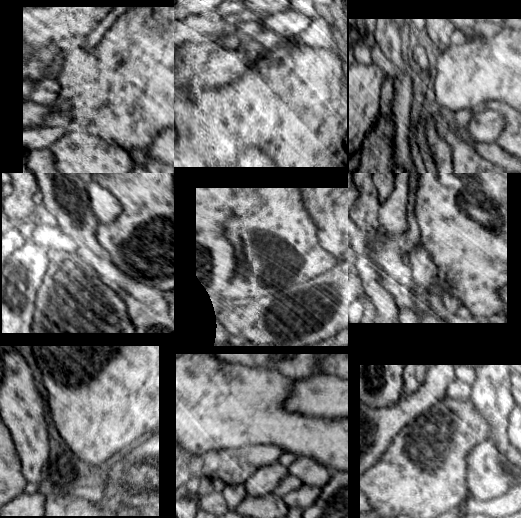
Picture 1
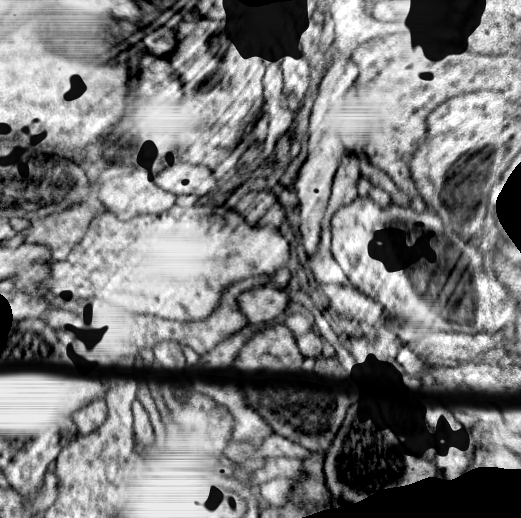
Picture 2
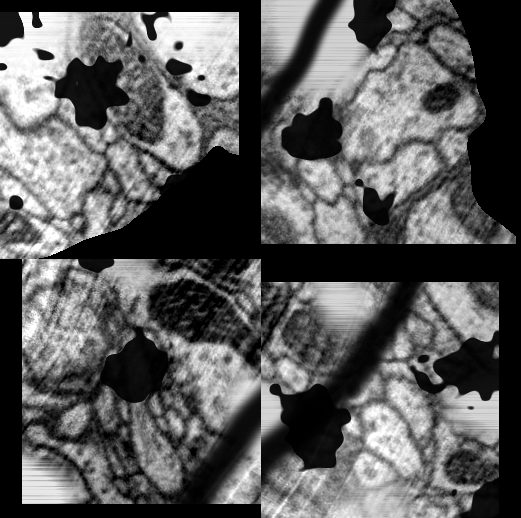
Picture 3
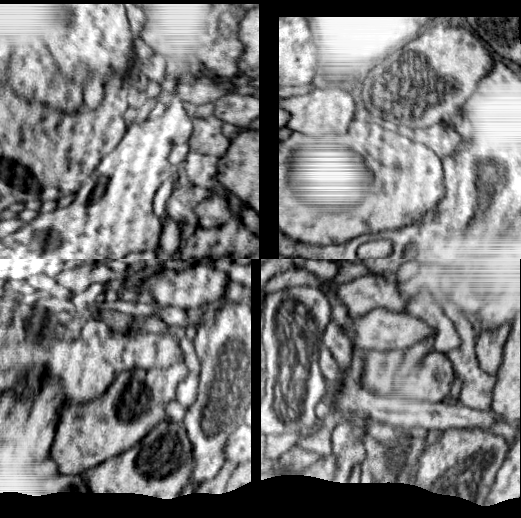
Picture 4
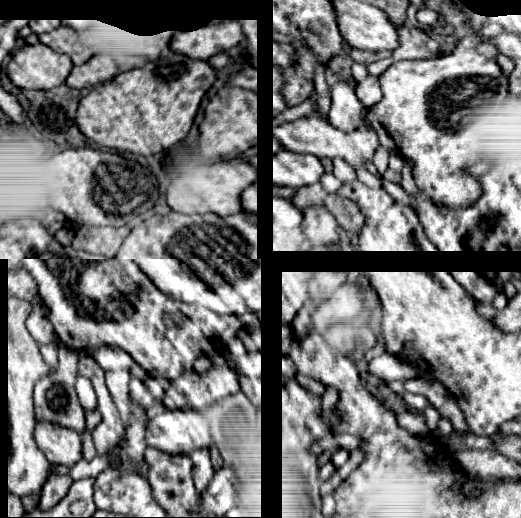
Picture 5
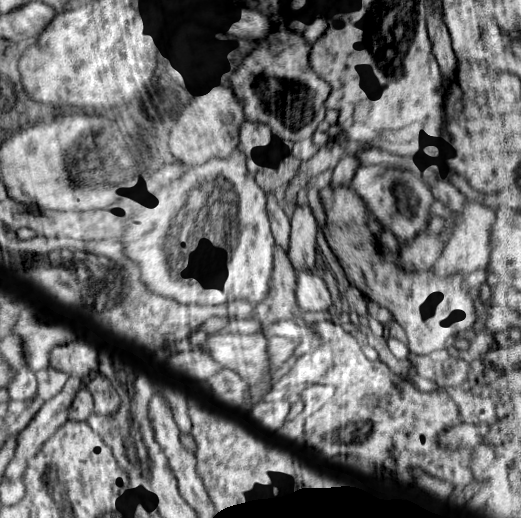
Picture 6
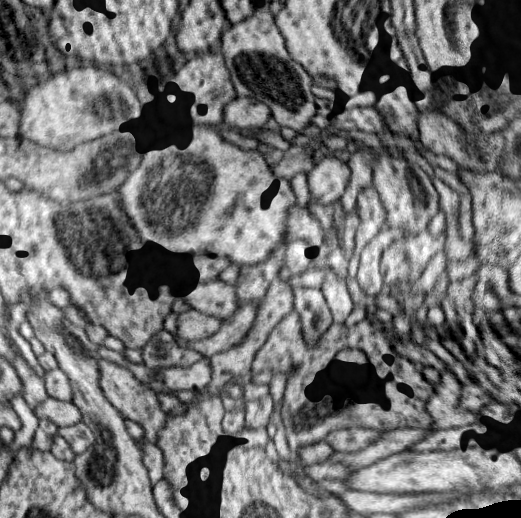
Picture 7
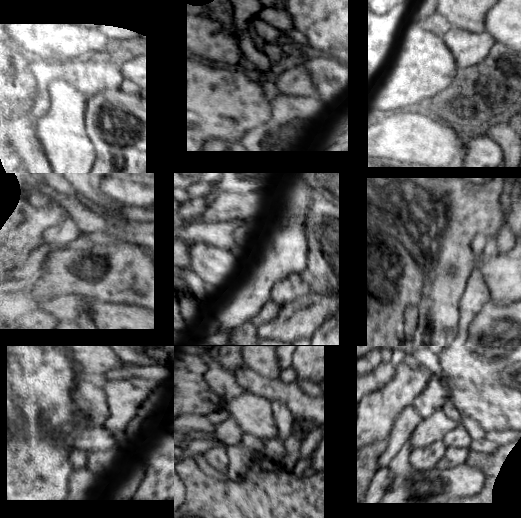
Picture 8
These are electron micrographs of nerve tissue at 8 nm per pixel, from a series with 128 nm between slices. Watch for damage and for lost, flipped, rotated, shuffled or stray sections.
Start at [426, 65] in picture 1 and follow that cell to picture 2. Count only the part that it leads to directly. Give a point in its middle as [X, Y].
[289, 200]

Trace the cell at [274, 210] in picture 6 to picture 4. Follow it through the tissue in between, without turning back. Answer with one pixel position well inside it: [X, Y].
[206, 141]

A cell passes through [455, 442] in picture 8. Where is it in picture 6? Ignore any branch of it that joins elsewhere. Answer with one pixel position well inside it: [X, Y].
[45, 424]

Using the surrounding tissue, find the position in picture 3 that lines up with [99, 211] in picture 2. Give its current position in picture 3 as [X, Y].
[75, 37]

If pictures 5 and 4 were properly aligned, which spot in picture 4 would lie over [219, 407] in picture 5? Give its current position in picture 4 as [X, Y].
[318, 308]

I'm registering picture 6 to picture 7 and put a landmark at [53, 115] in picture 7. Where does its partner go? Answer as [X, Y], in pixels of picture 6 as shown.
[55, 171]

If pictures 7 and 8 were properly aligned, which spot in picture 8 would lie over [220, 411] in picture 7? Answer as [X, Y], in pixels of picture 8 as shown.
[240, 445]

